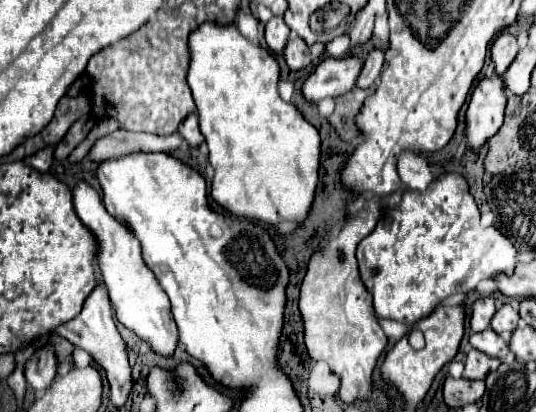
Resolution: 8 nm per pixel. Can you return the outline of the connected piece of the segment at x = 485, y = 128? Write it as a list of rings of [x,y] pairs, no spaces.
[[[493,74],[477,84],[467,108],[467,140],[473,150],[497,134],[503,124],[505,104],[507,90],[503,76]]]

